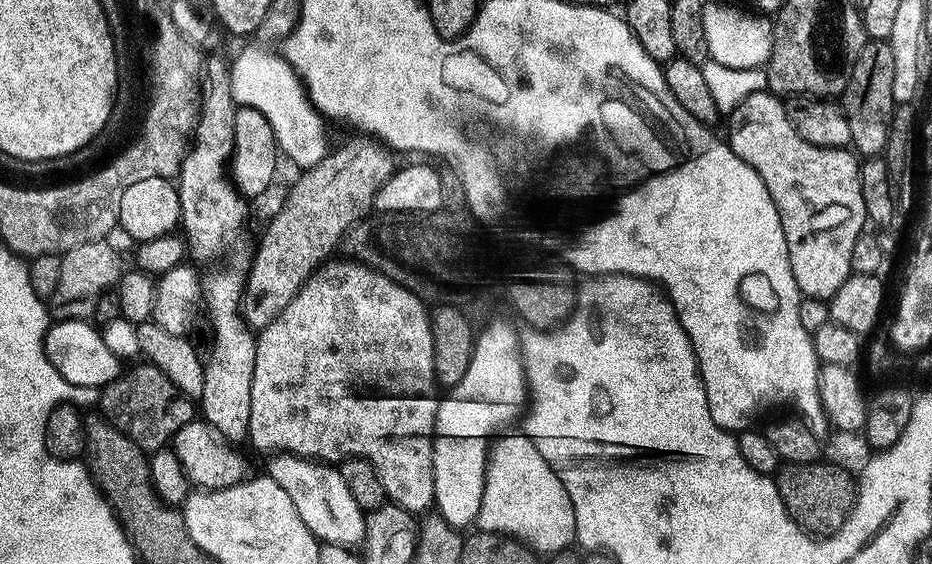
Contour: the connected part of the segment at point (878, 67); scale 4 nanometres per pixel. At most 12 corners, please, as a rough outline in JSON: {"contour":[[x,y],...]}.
{"contour":[[864,45],[842,97],[852,148],[888,151],[894,50]]}

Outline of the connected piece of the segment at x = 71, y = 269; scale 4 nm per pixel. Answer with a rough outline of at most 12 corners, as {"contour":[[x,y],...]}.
{"contour":[[99,240],[63,253],[53,321],[91,321],[119,285],[120,256]]}

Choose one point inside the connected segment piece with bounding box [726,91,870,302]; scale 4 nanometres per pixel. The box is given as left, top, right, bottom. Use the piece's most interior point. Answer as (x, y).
(818, 191)

